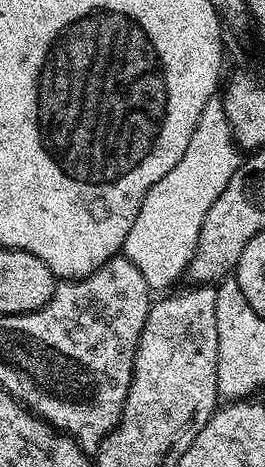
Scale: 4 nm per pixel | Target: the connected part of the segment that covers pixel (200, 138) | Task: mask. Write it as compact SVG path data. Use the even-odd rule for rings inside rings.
M212 96L206 108L202 109L202 116L181 161L170 169L170 173L166 173L166 177L162 177L162 181L148 190L142 201L142 209L138 209L134 226L130 233L126 233L123 258L131 261L137 266L138 273L146 277L149 292L167 292L171 288L168 286L178 282L180 275L182 279L187 272L196 252L206 213L239 167L238 154L240 151L229 129L223 100L219 96Z

